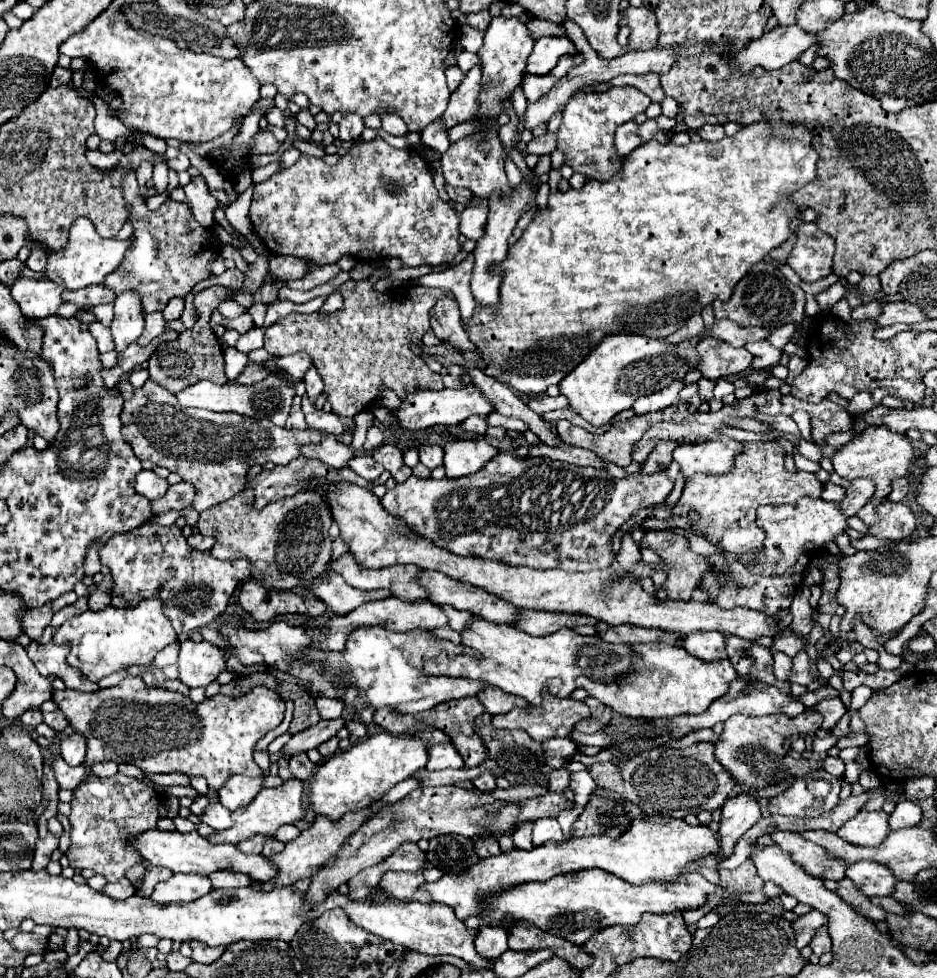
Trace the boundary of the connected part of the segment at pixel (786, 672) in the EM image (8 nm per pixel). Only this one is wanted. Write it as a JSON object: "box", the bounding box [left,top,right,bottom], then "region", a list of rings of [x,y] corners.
{"box":[773,651,792,681],"region":[[[774,651],[773,672],[777,679],[786,681],[792,670],[792,658],[781,651]]]}

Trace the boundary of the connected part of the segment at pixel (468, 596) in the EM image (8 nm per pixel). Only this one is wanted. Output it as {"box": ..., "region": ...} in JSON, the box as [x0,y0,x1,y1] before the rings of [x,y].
{"box":[420,571,518,623],"region":[[[424,571],[420,583],[430,591],[430,601],[436,605],[452,605],[460,611],[470,611],[492,623],[514,623],[518,619],[518,607],[504,599],[486,595],[480,587],[450,579],[438,571]]]}

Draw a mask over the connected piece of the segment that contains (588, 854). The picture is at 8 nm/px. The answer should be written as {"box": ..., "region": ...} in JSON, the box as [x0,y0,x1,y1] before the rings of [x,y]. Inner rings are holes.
{"box":[424,817,720,919],"region":[[[642,817],[632,819],[626,833],[618,839],[610,839],[608,835],[590,835],[590,837],[572,837],[570,841],[562,843],[544,843],[542,847],[534,847],[530,851],[512,849],[510,853],[500,853],[496,857],[480,859],[474,867],[460,871],[460,873],[446,873],[434,883],[426,883],[424,889],[430,891],[432,899],[444,905],[450,905],[458,919],[468,919],[478,915],[480,899],[476,893],[494,893],[504,891],[524,881],[546,881],[554,875],[582,871],[582,869],[604,869],[608,873],[626,879],[628,883],[646,883],[646,881],[676,881],[684,867],[690,861],[696,861],[706,855],[720,853],[716,833],[710,831],[706,825],[692,827],[682,819],[666,819],[666,817]]]}

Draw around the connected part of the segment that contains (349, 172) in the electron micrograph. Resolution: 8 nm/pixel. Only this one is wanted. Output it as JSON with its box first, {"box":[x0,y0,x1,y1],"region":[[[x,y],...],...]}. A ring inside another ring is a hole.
{"box":[250,137,460,268],"region":[[[376,137],[374,141],[356,145],[354,149],[350,149],[344,157],[340,157],[340,161],[334,167],[328,167],[322,159],[316,157],[306,157],[302,155],[298,159],[298,163],[294,163],[292,167],[274,173],[268,181],[262,181],[254,187],[254,195],[252,195],[252,205],[250,205],[250,221],[256,229],[256,233],[260,235],[260,239],[264,241],[264,245],[268,247],[270,253],[278,253],[278,255],[291,255],[298,258],[308,259],[312,263],[312,268],[337,263],[343,255],[351,255],[358,257],[360,261],[379,261],[388,259],[388,257],[398,257],[402,259],[406,265],[416,267],[416,265],[444,265],[448,261],[454,259],[454,255],[460,251],[460,243],[458,243],[458,213],[452,209],[450,203],[442,201],[434,183],[432,183],[432,175],[426,163],[422,163],[422,157],[418,151],[412,149],[394,149],[390,147],[384,139]]]}

